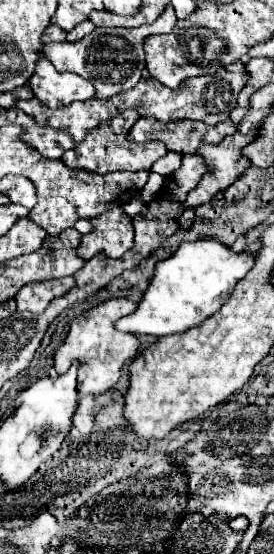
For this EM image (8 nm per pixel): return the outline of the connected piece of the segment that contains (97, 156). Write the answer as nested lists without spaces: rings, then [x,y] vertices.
[[[128,111],[128,113],[122,113],[116,119],[108,121],[106,125],[100,125],[98,129],[90,131],[88,137],[80,145],[76,145],[68,153],[64,153],[64,157],[62,157],[64,165],[68,165],[72,169],[88,169],[98,175],[106,175],[106,173],[114,173],[114,171],[150,171],[152,163],[158,157],[162,157],[164,151],[168,151],[168,149],[164,143],[157,140],[138,145],[138,143],[130,143],[126,139],[130,127],[136,123],[138,117],[140,117],[138,113]]]

